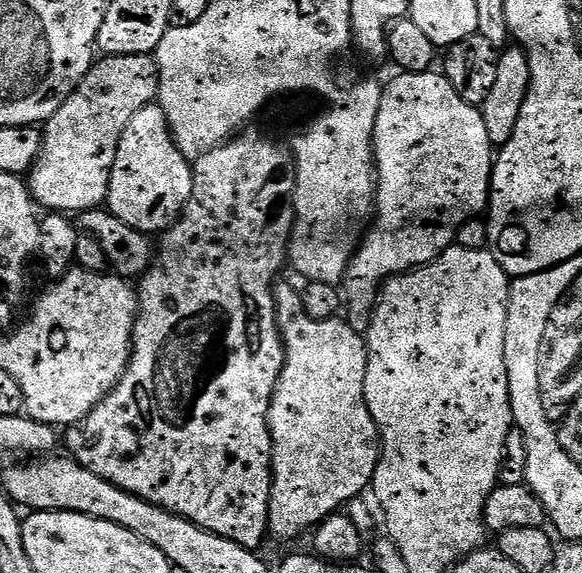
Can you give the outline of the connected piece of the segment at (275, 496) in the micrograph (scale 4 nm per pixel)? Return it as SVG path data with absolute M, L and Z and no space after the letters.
M280 282L275 289L275 316L279 318L279 331L283 334L283 347L287 350L287 356L283 362L283 372L279 378L279 384L275 390L275 396L271 398L271 408L267 414L267 424L271 430L271 504L269 505L269 517L267 525L272 536L279 539L295 539L298 535L310 532L319 526L324 519L336 514L340 509L346 508L352 500L358 500L362 491L372 486L375 470L379 464L381 444L379 441L379 427L375 419L369 413L369 405L365 401L365 373L367 372L367 353L369 343L362 339L343 317L317 321L309 317L303 308L303 297L300 288L290 287L289 284Z

